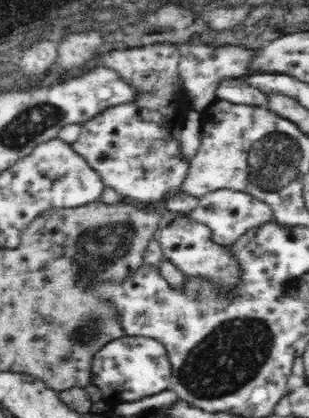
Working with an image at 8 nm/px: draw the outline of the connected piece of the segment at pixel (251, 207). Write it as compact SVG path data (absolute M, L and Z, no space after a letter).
M230 189L216 190L201 196L198 200L198 206L194 210L186 212L186 215L196 222L205 224L212 231L214 242L222 246L231 246L249 228L274 221L273 210L269 204L254 198L250 194Z

